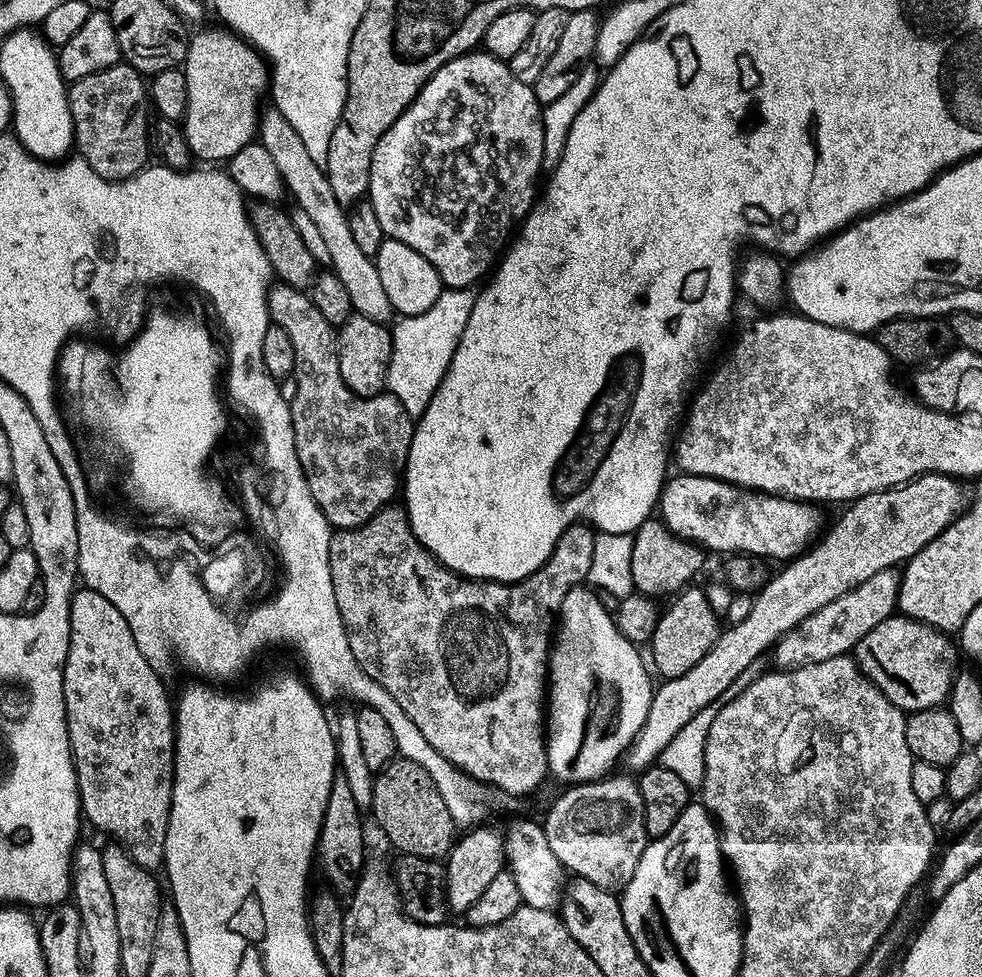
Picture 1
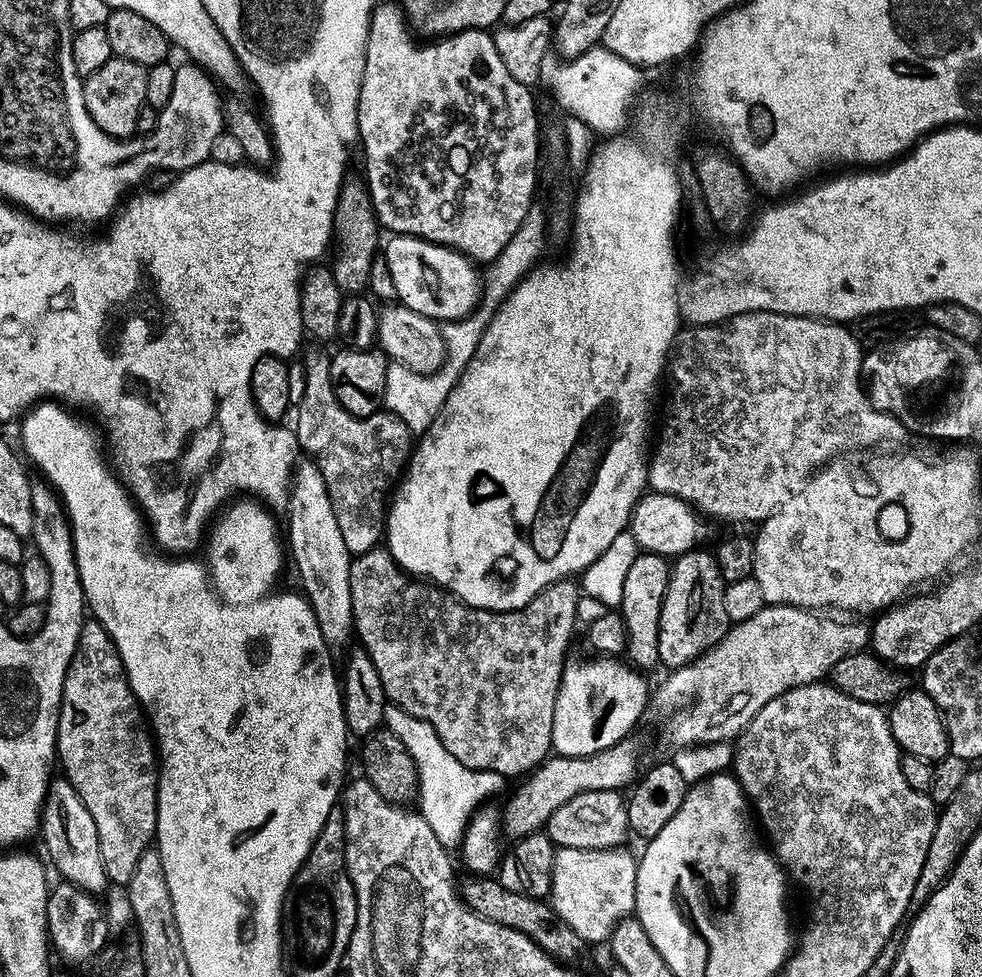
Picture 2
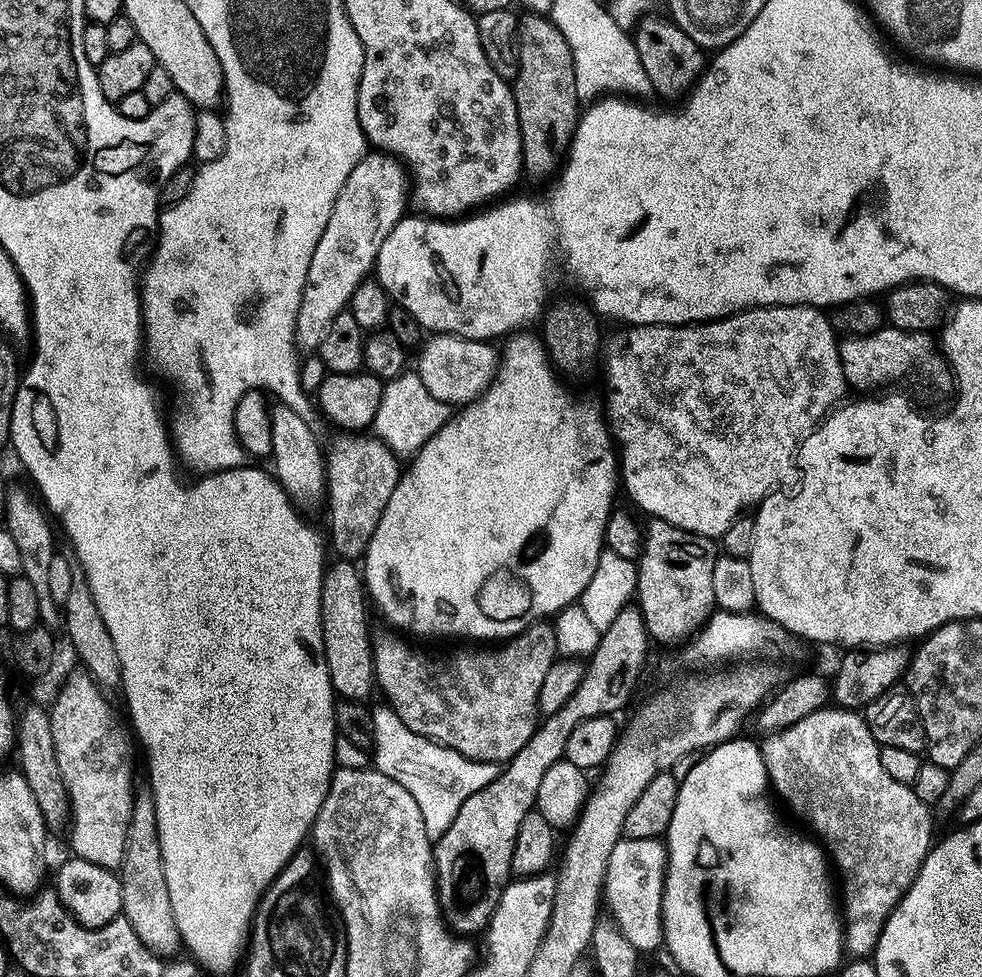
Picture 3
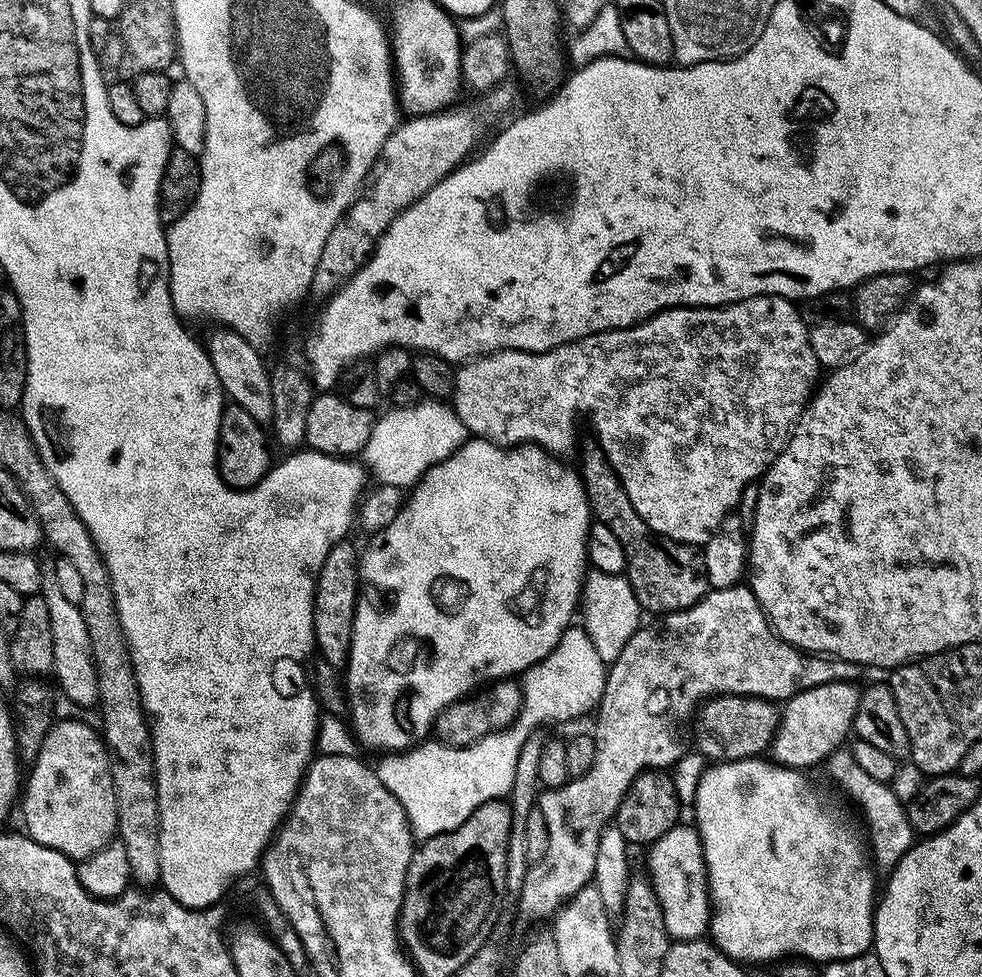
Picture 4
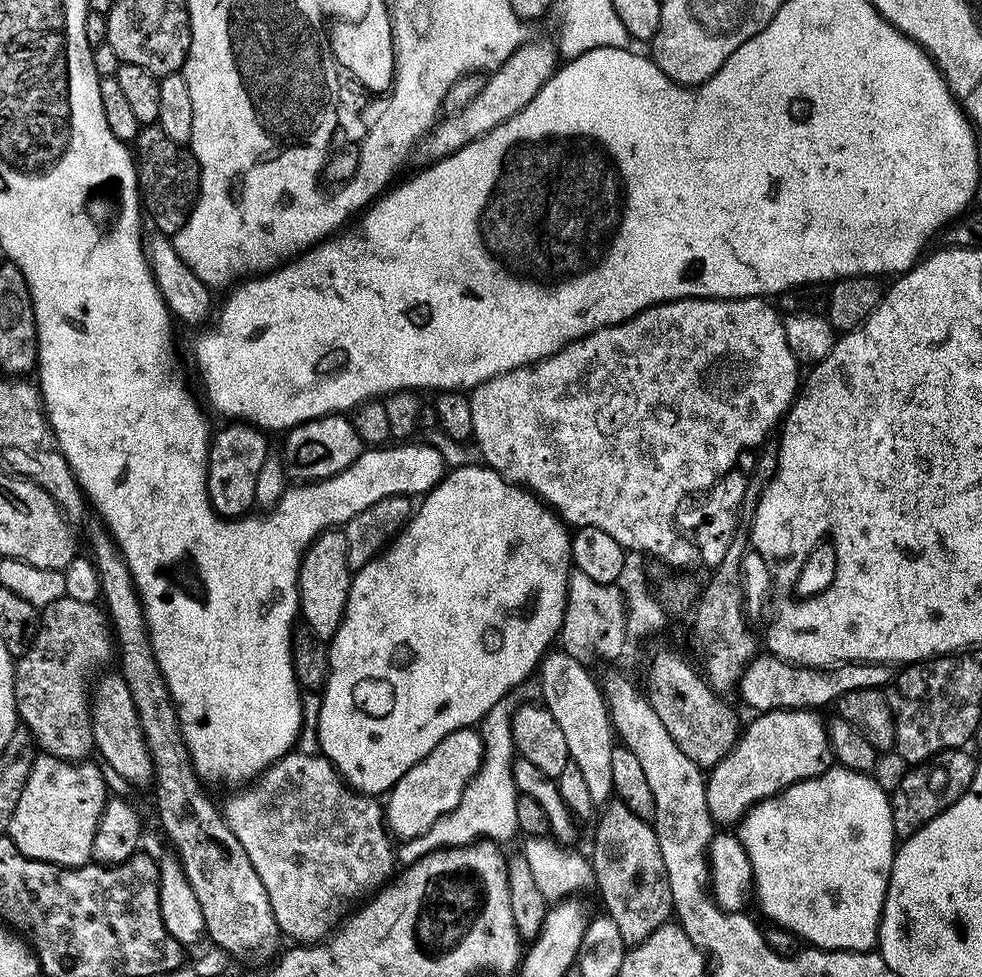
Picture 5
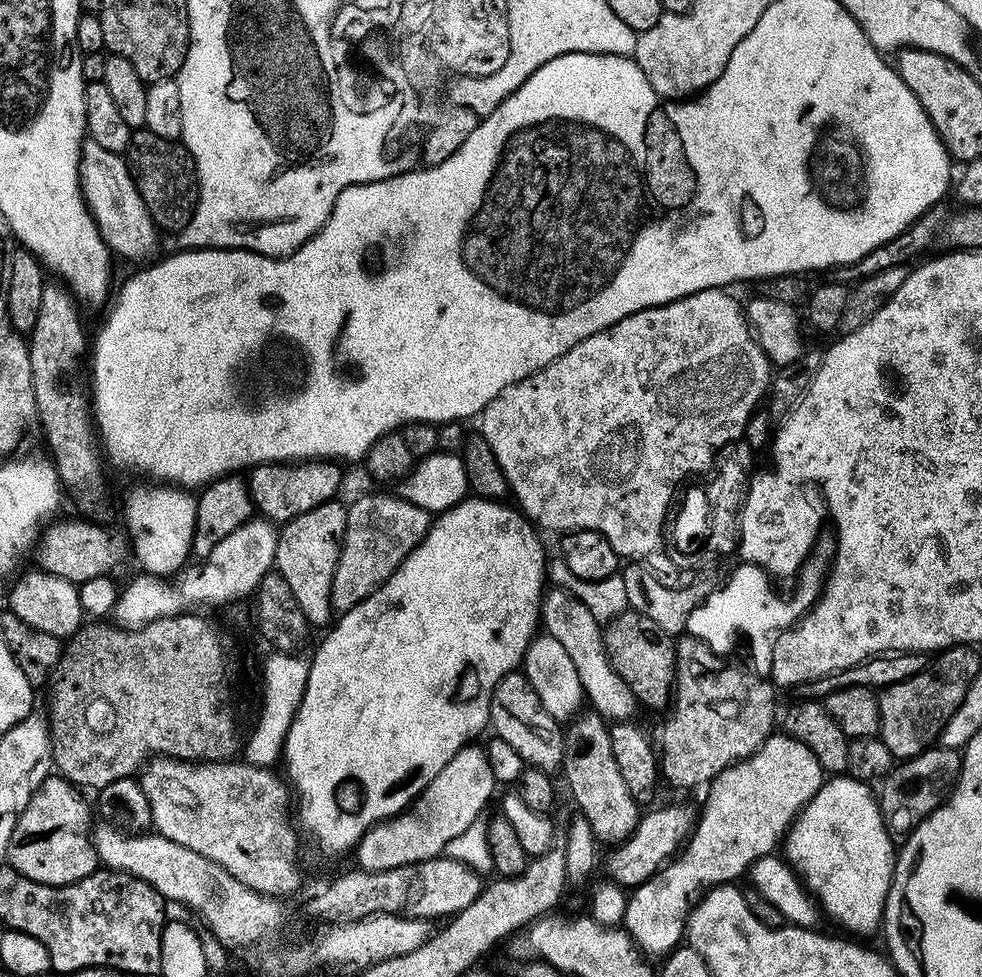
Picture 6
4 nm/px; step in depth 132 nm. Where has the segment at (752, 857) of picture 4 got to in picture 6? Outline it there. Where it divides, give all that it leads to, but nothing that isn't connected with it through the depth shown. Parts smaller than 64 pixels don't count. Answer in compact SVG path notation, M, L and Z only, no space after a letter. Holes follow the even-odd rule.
M848 774L825 779L824 785L818 790L818 794L814 794L814 798L804 808L800 810L799 816L792 821L792 827L788 829L787 836L782 841L782 856L784 860L791 865L792 871L802 881L804 887L815 898L816 902L822 907L823 913L837 920L844 928L849 928L852 932L872 932L881 927L884 919L884 903L888 897L888 891L892 885L892 870L894 867L894 848L892 852L893 837L888 835L888 828L884 824L884 819L880 813L880 805L877 797L874 795L867 783L862 780L855 780Z

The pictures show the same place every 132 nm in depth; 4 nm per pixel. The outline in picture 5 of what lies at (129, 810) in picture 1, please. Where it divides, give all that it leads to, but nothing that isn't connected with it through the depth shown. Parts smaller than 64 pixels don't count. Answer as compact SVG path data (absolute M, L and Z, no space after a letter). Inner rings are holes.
M47 754L35 757L7 830L14 846L26 858L48 857L60 862L65 856L68 862L92 860L94 834L110 793L104 785L105 773L88 763L92 762L69 762Z

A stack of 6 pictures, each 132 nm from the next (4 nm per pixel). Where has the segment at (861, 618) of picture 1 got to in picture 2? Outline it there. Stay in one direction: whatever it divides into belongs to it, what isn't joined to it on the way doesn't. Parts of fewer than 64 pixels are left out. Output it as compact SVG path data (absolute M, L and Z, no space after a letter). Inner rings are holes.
M789 604L765 605L748 620L731 625L710 651L684 667L669 671L650 696L651 709L663 717L660 728L663 744L677 750L733 741L766 703L780 697L786 690L819 683L842 658L863 651L869 645L870 630L866 624L838 622L830 618L820 620L819 616L819 613Z

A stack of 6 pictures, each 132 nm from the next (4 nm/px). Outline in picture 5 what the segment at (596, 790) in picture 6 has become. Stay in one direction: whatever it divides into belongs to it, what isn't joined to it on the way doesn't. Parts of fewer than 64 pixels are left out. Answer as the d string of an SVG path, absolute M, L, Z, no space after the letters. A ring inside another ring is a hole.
M612 802L599 813L600 825L596 828L596 841L592 844L591 863L596 876L595 887L608 907L606 916L613 920L624 939L625 945L635 946L645 940L652 931L669 923L673 915L670 882L667 880L666 865L659 850L658 838L649 821L638 818L625 804Z

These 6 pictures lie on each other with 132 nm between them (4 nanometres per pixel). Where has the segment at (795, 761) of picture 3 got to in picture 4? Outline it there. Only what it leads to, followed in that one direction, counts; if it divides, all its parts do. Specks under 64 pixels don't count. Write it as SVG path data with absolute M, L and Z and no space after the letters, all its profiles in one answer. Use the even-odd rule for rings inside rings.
M837 750L828 757L826 761L828 772L832 780L860 807L864 820L868 823L867 839L870 841L870 852L874 857L874 864L877 869L895 868L899 860L903 858L914 843L914 833L905 805L894 795L888 784L878 782L866 774L858 762L854 762L851 751ZM872 839L872 840L871 840ZM876 855L876 856L875 856Z

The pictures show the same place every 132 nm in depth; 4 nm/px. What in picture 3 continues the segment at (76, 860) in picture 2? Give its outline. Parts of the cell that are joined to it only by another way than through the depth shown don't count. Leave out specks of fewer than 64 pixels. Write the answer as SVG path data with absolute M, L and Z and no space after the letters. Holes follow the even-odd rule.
M28 704L24 709L19 709L16 721L15 755L20 755L18 771L25 776L35 801L41 807L41 813L49 829L55 830L59 824L67 825L70 820L68 806L68 791L62 782L62 770L58 770L58 758L54 750L54 734L50 730L50 718L45 709L40 709L36 704Z

